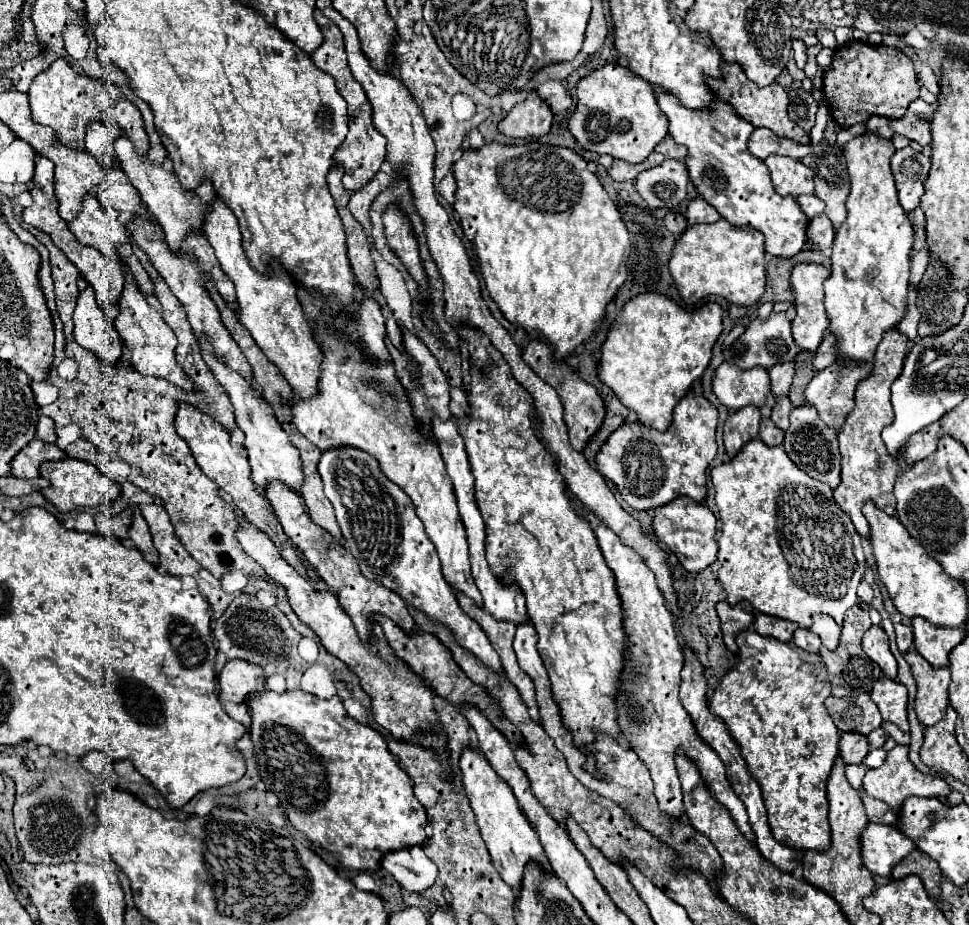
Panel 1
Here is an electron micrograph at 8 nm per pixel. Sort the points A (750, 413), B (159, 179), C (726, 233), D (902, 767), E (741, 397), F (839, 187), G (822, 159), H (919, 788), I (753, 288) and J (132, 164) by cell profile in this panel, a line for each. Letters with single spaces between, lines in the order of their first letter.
A
B J
C I
D H
E
F G

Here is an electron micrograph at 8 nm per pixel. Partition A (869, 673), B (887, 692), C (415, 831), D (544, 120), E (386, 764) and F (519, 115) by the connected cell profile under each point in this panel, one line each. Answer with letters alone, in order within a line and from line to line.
A
B
C E
D F

